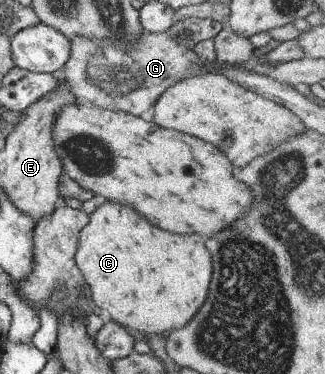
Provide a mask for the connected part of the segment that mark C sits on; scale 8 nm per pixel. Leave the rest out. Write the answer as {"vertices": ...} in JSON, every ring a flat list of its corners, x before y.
{"vertices":[[102,202,88,214,88,222,78,235,74,259,89,286,87,297,90,305,101,313,105,320,126,326,142,335,164,334,168,330,182,328,204,302,210,282,210,258,200,236,168,234,160,228,154,228,140,214,134,214,130,206,118,206,116,202]]}

